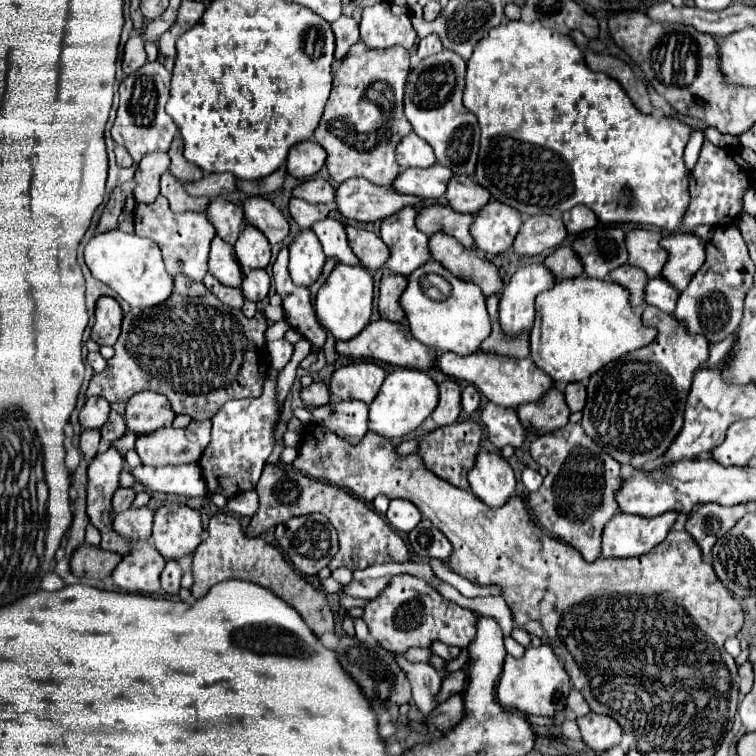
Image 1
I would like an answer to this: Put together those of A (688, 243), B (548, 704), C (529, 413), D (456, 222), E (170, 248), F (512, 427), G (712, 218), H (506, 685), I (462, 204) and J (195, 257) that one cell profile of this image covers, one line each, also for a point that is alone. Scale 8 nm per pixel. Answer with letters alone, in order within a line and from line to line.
A
B H
C
D
E J
F
G
I

